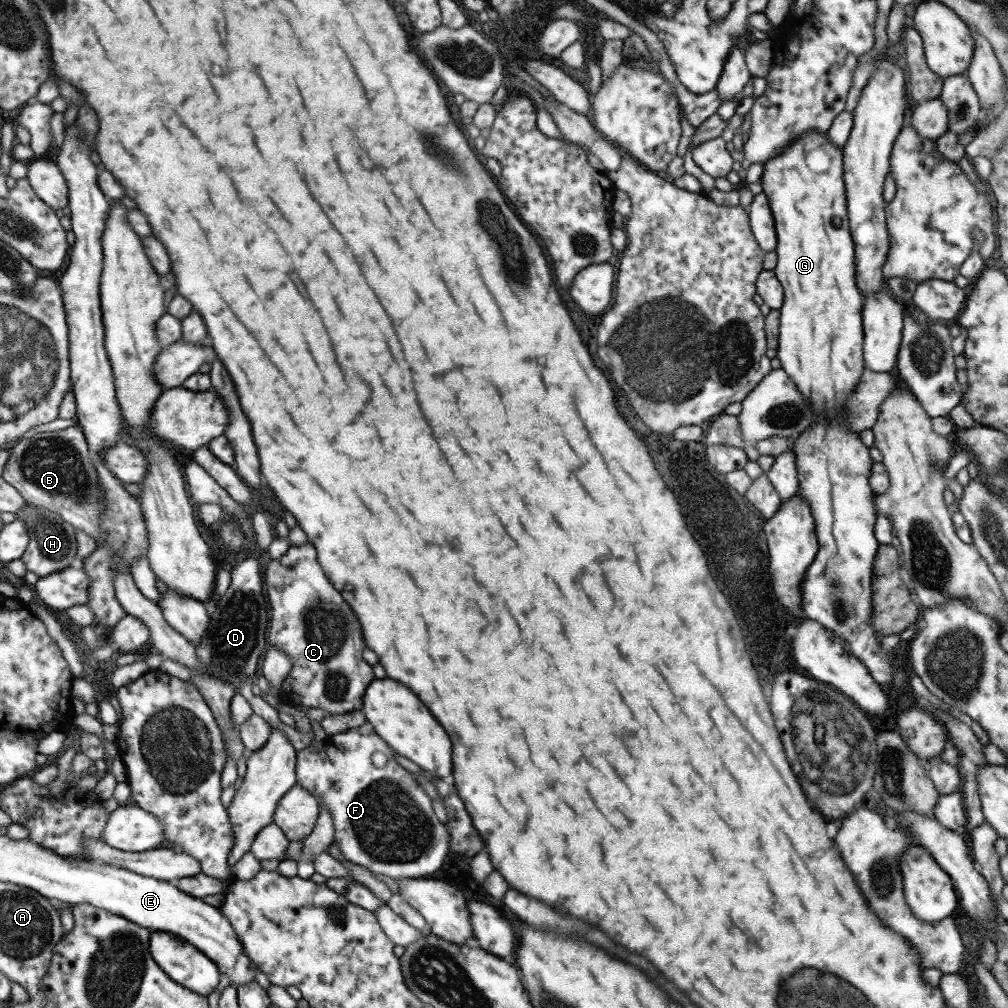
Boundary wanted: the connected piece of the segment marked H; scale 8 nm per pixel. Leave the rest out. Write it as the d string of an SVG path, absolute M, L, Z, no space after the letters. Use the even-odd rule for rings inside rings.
M23 503L23 507L15 515L23 520L29 536L25 551L18 558L25 565L26 572L32 572L41 578L75 564L77 546L75 528L71 524L65 522L56 512L29 503Z

